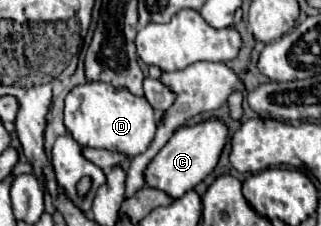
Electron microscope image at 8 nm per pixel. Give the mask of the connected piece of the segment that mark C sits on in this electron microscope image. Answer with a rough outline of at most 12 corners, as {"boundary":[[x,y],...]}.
{"boundary":[[219,119],[181,127],[149,161],[151,189],[181,199],[217,165]]}

